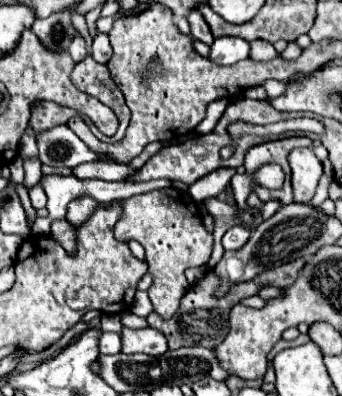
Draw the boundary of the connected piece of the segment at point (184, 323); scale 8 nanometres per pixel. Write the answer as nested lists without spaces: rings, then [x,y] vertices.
[[[304,258],[304,260],[292,260],[292,262],[288,262],[288,264],[282,264],[280,268],[274,268],[272,272],[262,272],[260,276],[256,276],[256,278],[250,280],[250,282],[234,284],[234,286],[230,288],[228,296],[224,296],[224,298],[220,298],[220,300],[216,300],[216,298],[212,296],[212,292],[216,290],[218,280],[216,280],[216,276],[212,276],[212,270],[208,270],[208,274],[206,274],[200,282],[196,282],[196,284],[186,292],[186,296],[182,298],[182,304],[180,304],[176,316],[172,316],[170,320],[164,320],[160,314],[156,314],[156,312],[152,310],[152,312],[148,314],[148,318],[146,318],[146,320],[148,320],[148,326],[160,330],[160,332],[166,336],[170,350],[176,350],[176,348],[182,348],[182,346],[206,346],[206,348],[214,348],[214,346],[218,346],[218,344],[224,340],[224,336],[228,334],[230,324],[228,324],[226,320],[228,320],[228,314],[230,314],[232,306],[240,304],[240,300],[244,300],[244,298],[248,298],[248,296],[256,296],[256,294],[258,294],[262,288],[266,288],[266,286],[274,286],[274,288],[288,288],[288,286],[292,286],[304,266],[306,266],[306,258]]]

